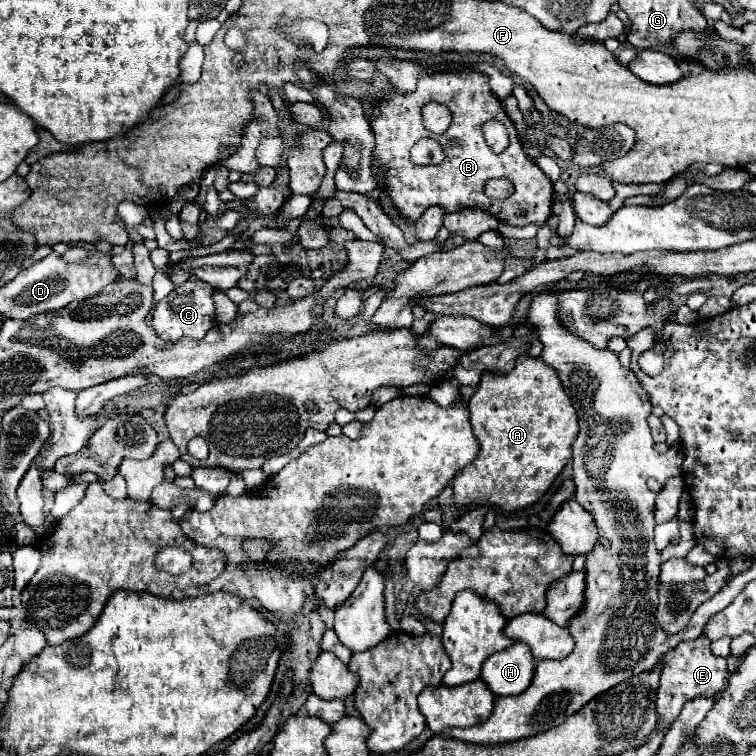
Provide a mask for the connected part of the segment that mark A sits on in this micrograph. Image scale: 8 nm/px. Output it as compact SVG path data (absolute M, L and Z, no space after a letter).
M525 354L517 358L517 366L509 374L483 372L479 386L469 400L469 412L473 434L479 440L479 454L453 478L453 502L457 506L489 504L499 506L505 512L535 504L549 490L563 466L571 460L571 446L579 434L575 408L561 386L557 370L549 368L549 364L545 364L541 358Z

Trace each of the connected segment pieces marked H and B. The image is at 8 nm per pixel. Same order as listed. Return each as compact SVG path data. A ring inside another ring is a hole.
M515 642L509 648L489 656L481 668L481 680L495 696L521 694L533 678L535 660L527 644Z
M437 72L437 74L423 74L419 78L419 86L411 94L403 94L397 90L389 90L387 96L375 104L371 112L371 128L375 130L375 150L373 150L373 172L377 176L375 162L381 160L387 166L385 182L387 192L395 204L395 208L411 222L415 222L425 208L429 206L443 206L447 212L455 212L459 208L483 208L491 212L499 220L507 220L511 226L525 226L525 224L543 224L551 214L553 204L553 182L545 176L545 172L525 154L519 134L501 108L501 102L491 94L489 80L485 74L479 72ZM427 102L439 102L451 110L453 122L441 136L423 128L421 122L421 108ZM487 120L499 120L505 124L509 132L509 146L505 152L495 154L481 132L481 126ZM421 138L439 140L445 160L439 166L415 166L409 158L409 150ZM507 178L513 182L515 192L505 200L491 200L485 196L487 180Z

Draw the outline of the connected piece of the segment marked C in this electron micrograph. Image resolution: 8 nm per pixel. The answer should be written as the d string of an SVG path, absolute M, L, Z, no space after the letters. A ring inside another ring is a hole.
M189 278L185 284L177 286L167 298L163 298L153 316L153 328L157 336L165 342L175 342L183 336L189 338L203 338L209 328L215 326L215 304L213 304L213 288L205 284L203 280Z

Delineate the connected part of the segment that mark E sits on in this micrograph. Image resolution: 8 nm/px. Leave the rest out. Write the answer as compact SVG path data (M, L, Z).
M697 638L697 640L683 640L681 644L677 644L675 648L671 648L665 654L665 668L661 672L661 680L659 680L659 690L657 690L657 730L661 730L663 726L669 726L681 712L683 704L697 698L697 696L713 696L717 698L717 694L723 690L725 686L725 678L727 678L727 660L713 656L711 648L709 648L709 640L707 638Z

